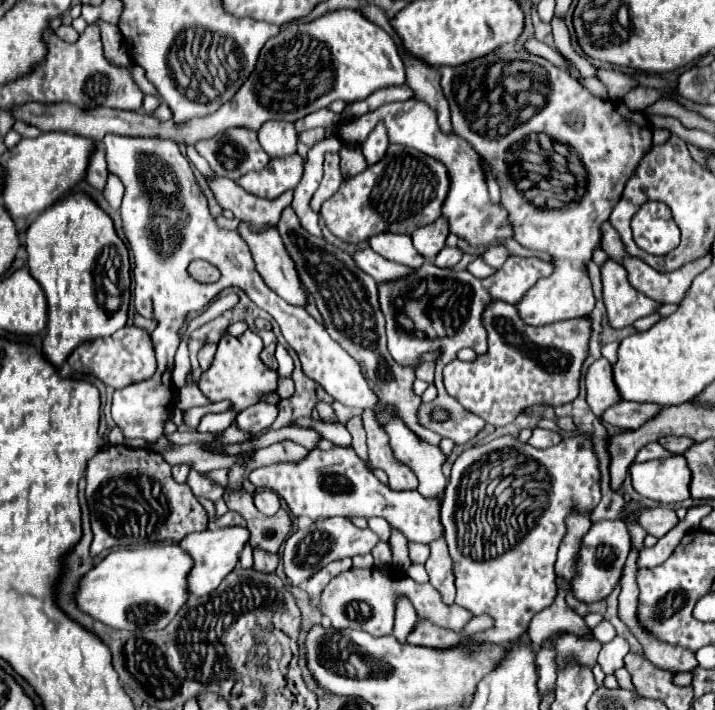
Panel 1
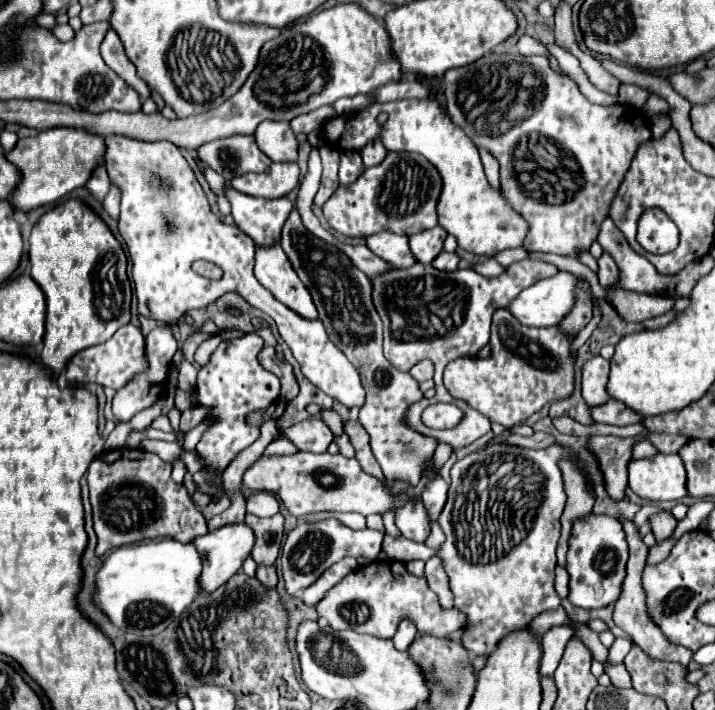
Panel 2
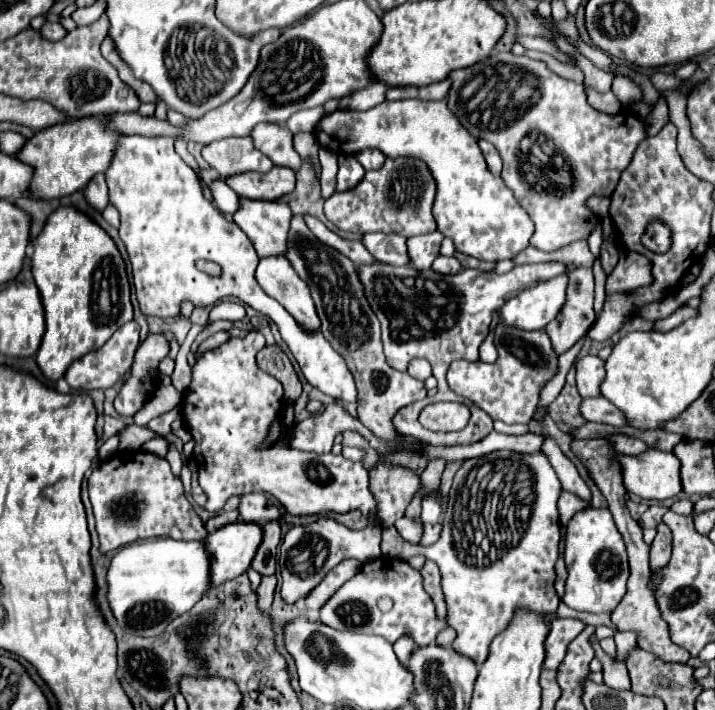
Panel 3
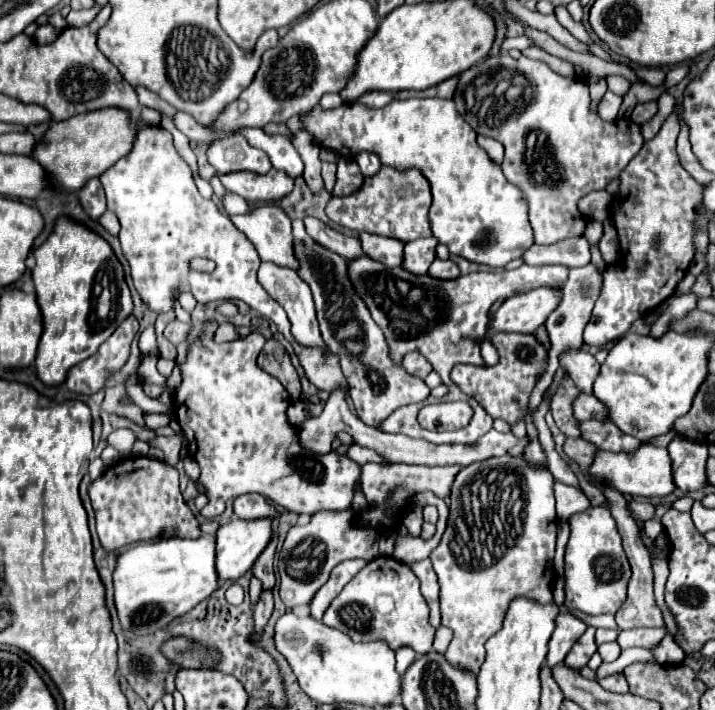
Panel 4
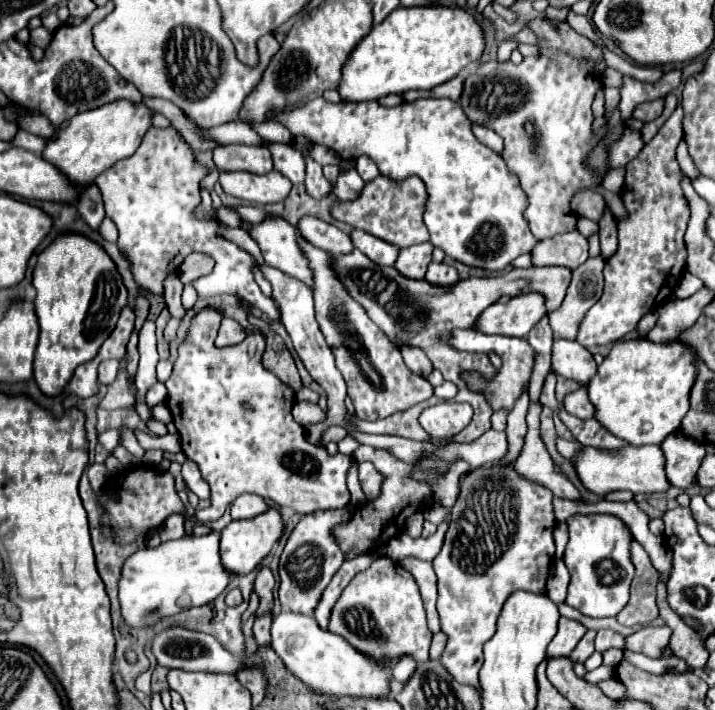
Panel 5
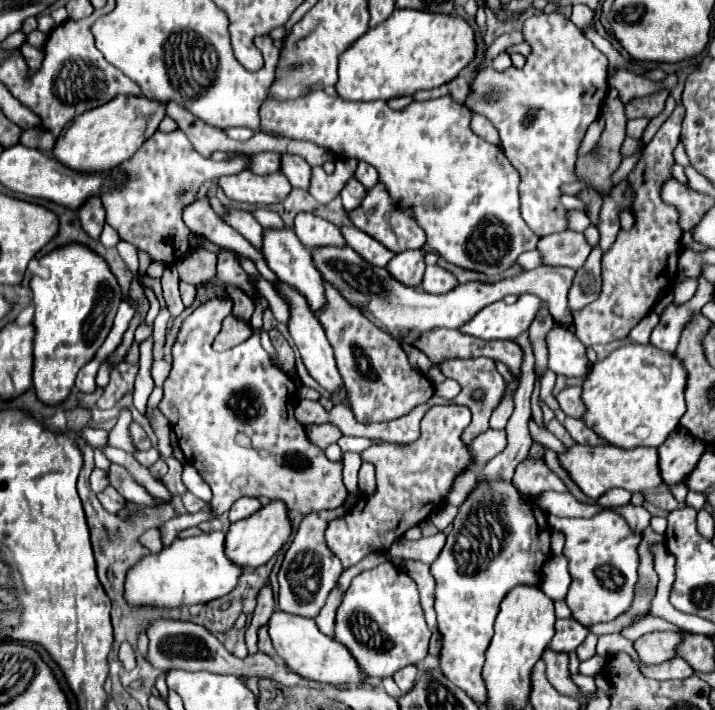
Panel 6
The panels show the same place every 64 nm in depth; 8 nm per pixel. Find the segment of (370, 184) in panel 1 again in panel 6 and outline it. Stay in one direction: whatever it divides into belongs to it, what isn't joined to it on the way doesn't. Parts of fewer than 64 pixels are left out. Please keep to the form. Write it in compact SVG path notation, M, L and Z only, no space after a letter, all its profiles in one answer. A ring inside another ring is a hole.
M376 184L372 190L368 190L362 206L350 212L350 220L356 228L360 228L368 236L372 236L380 244L384 244L394 254L400 254L400 252L406 252L406 250L418 250L426 244L424 230L414 222L414 218L406 210L400 210L400 208L394 206L392 198L386 194L382 184Z

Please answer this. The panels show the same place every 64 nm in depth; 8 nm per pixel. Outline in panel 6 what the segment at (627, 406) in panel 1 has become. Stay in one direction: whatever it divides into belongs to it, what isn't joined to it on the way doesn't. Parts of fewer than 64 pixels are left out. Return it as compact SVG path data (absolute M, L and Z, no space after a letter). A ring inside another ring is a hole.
M568 386L562 392L558 392L554 398L560 404L562 412L566 412L566 416L572 416L572 418L582 416L584 404L580 402L580 386Z

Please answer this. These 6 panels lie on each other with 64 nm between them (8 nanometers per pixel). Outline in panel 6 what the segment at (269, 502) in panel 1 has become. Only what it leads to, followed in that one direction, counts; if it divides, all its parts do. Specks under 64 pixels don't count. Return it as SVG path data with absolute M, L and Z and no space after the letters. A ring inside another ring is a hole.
M240 498L232 504L232 508L228 512L228 518L230 518L230 522L238 522L242 518L252 516L258 510L260 510L260 502L256 498Z

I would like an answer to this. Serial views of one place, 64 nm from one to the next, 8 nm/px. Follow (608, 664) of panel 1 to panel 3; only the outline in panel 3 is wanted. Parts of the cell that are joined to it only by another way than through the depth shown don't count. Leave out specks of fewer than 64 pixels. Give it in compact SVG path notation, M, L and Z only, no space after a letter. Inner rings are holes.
M616 632L614 640L616 640L618 656L626 654L630 648L636 648L636 632Z

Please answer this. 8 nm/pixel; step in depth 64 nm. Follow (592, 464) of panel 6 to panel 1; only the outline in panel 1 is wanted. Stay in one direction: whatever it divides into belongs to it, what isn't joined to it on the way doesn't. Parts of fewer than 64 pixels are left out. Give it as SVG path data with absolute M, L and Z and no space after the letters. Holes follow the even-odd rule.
M684 456L634 462L630 466L634 490L650 500L672 504L690 498L690 470Z

